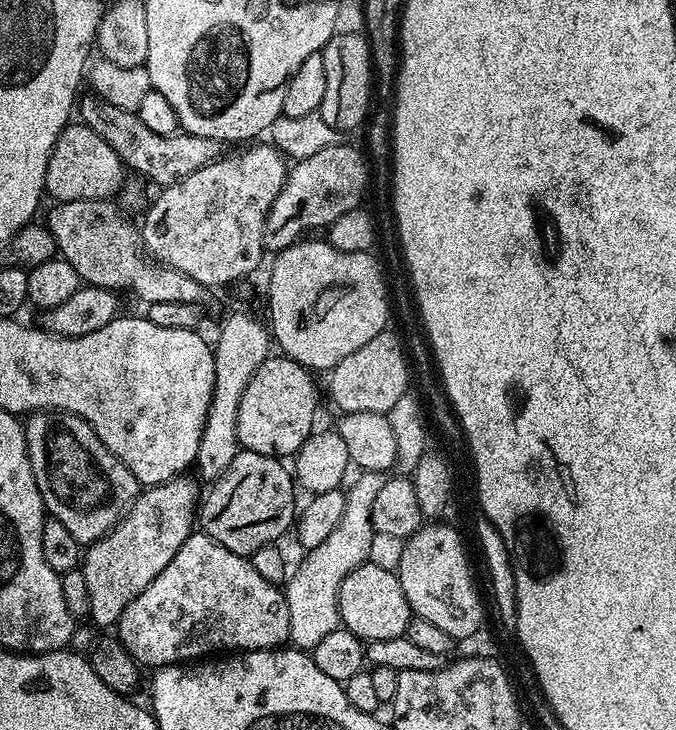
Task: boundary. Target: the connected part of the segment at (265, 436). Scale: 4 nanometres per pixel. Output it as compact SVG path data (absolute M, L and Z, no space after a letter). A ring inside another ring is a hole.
M283 354L269 355L262 366L254 370L254 378L250 378L246 391L242 393L242 402L238 402L238 442L243 451L277 458L295 457L314 432L312 423L316 420L316 384L312 379L314 376L309 369Z

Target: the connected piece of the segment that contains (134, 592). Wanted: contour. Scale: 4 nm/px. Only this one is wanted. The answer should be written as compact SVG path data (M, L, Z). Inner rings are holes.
M181 474L166 483L151 485L143 489L112 531L87 547L82 556L80 569L86 587L89 589L88 618L95 627L117 625L122 610L166 568L167 563L174 558L186 538L192 534L200 500L200 489L198 490L197 485L199 486L199 483L193 477Z

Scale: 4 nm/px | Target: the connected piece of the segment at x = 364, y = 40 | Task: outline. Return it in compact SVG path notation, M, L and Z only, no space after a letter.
M337 31L322 50L326 62L326 95L322 98L319 114L326 126L351 134L360 123L369 119L368 107L372 104L374 69L372 50L367 35L356 32Z

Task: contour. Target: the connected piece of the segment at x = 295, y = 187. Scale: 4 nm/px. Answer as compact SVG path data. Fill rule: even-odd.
M351 143L326 146L305 160L295 161L291 165L288 180L282 186L278 198L274 198L274 206L270 206L266 226L264 227L264 246L269 253L278 254L283 248L301 239L311 228L327 229L334 221L346 214L352 208L361 207L360 199L364 196L364 187L368 184L368 168L364 165L364 156L356 148L351 148Z

